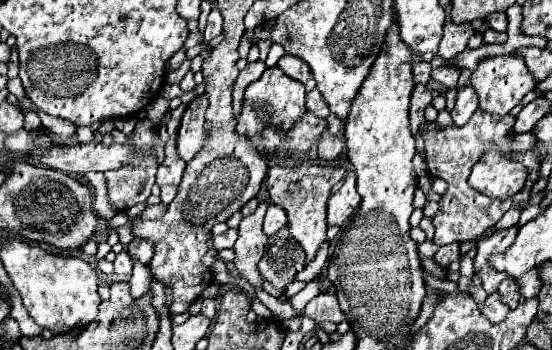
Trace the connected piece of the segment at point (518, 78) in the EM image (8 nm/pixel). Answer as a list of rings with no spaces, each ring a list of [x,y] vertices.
[[[504,55],[504,57],[484,59],[478,65],[478,69],[472,73],[470,83],[478,95],[478,105],[482,111],[490,111],[496,115],[508,115],[508,111],[512,107],[516,107],[528,91],[534,89],[536,79],[530,75],[530,71],[520,55]]]

